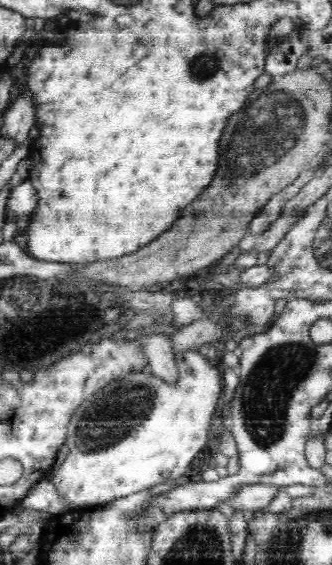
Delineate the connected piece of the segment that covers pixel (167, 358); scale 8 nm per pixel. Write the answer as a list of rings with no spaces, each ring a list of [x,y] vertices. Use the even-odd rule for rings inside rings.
[[[143,335],[149,371],[167,383],[179,381],[179,368],[175,364],[173,344],[164,335]]]

